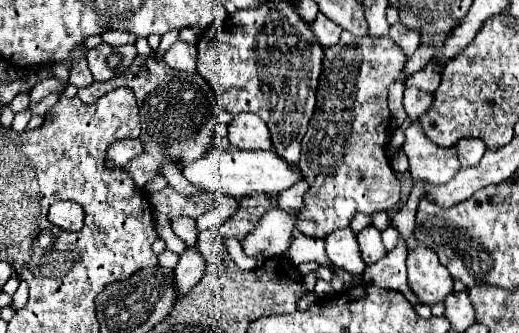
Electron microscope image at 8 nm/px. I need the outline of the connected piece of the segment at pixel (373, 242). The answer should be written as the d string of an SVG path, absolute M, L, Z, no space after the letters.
M366 227L366 229L362 229L356 235L356 239L358 239L362 261L366 265L374 265L378 259L382 259L386 255L386 247L384 247L384 243L380 239L380 231L378 229Z

